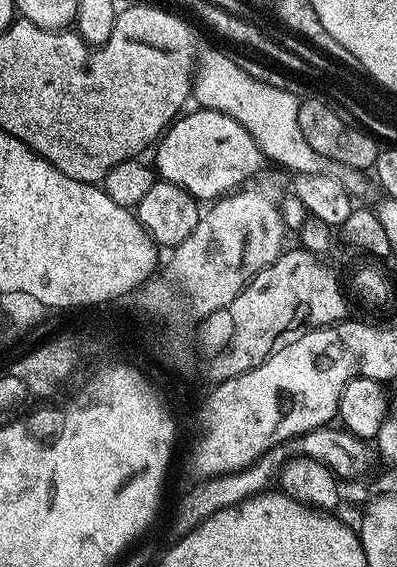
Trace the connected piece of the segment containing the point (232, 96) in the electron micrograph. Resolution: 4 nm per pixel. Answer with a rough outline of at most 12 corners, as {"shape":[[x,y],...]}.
{"shape":[[221,55],[193,80],[201,108],[225,112],[265,158],[296,175],[333,175],[302,137],[301,96],[262,85]]}

